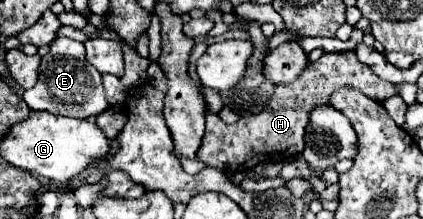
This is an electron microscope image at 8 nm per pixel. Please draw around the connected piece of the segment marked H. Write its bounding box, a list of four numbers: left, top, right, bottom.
[197,50,397,170]

